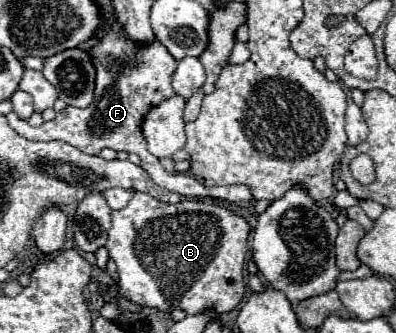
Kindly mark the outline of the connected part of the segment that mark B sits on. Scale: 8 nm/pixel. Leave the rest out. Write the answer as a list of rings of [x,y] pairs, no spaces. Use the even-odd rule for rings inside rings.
[[[137,192],[123,210],[113,212],[113,226],[107,238],[109,256],[115,260],[119,272],[115,284],[117,292],[133,304],[155,308],[159,312],[171,312],[171,308],[179,308],[187,314],[199,314],[209,308],[215,314],[231,312],[245,292],[243,262],[247,254],[247,236],[249,224],[223,206],[199,200],[165,204],[149,194]]]

